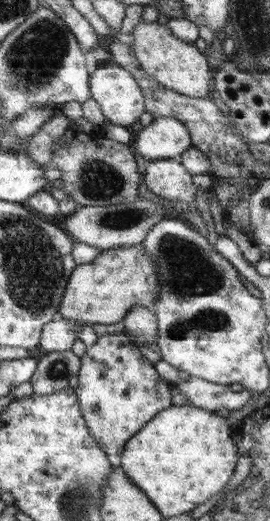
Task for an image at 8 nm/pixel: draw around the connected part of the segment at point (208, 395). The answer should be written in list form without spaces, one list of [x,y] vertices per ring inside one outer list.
[[[192,375],[187,380],[179,380],[177,387],[187,398],[185,403],[201,407],[203,410],[239,410],[253,397],[253,393],[245,388],[235,392],[229,385],[220,385]]]

